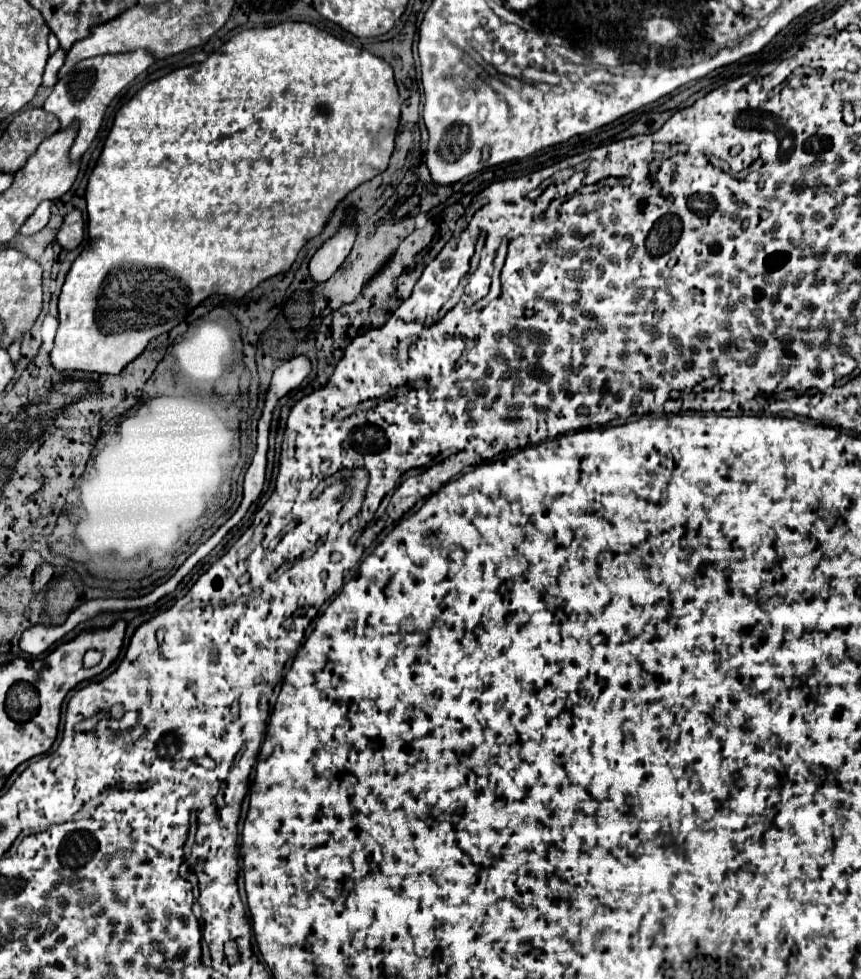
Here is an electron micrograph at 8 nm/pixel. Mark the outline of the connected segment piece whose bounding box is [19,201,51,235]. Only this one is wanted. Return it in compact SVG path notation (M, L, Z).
M43 201L33 213L31 213L31 217L27 217L27 221L21 225L21 235L35 235L37 231L41 231L45 225L47 225L47 221L49 221L49 215L51 215L51 203L49 201Z

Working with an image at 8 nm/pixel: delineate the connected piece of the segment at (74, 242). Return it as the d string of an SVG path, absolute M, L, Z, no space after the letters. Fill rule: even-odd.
M73 209L63 217L63 223L57 233L57 243L63 249L75 249L83 241L83 215L79 209Z

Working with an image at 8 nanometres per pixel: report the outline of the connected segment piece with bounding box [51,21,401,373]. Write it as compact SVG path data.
M286 21L273 27L243 29L219 51L211 53L203 63L195 63L177 69L149 85L145 85L135 97L125 103L107 135L103 151L91 171L87 185L87 251L73 261L61 295L59 295L59 329L51 351L51 363L55 369L77 369L95 373L119 373L127 363L143 353L153 337L159 337L179 325L191 309L213 293L225 293L231 297L243 297L255 289L261 281L285 273L301 247L325 227L337 201L341 201L351 189L367 179L373 179L387 169L393 153L395 131L399 125L399 93L393 81L393 69L387 61L357 49L331 33L317 29L306 22Z

